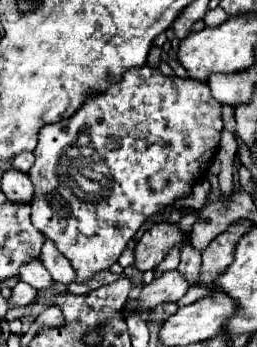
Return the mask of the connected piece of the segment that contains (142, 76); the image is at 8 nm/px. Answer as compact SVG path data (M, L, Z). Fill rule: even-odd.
M151 66L131 68L123 74L123 78L119 82L111 84L111 88L107 88L107 92L103 92L103 96L91 96L91 100L87 100L87 104L83 104L83 108L79 108L79 112L75 112L75 116L71 116L71 120L63 120L63 124L49 124L47 128L41 128L35 164L29 170L31 182L35 186L35 194L31 200L31 220L33 220L35 228L39 228L57 246L57 250L71 262L71 266L77 272L77 282L85 282L93 274L107 270L111 264L117 262L117 258L125 250L127 242L137 234L137 230L141 228L141 224L145 220L149 220L153 214L159 214L161 208L167 208L173 202L177 202L193 192L193 184L205 174L205 166L201 160L203 160L203 156L205 158L213 156L213 152L217 150L217 144L219 144L221 130L223 130L221 104L211 96L207 84L187 82L177 76L173 76L173 78L163 76L159 68L151 68Z

